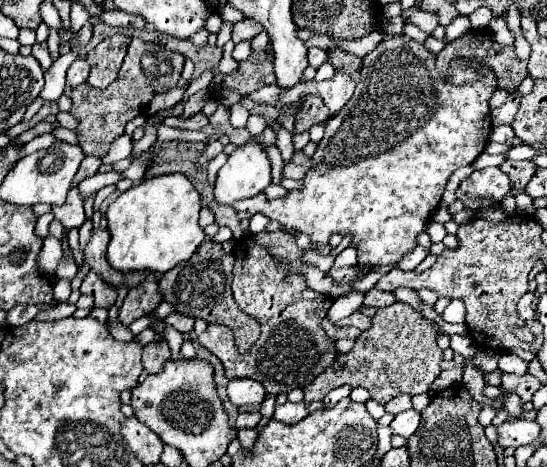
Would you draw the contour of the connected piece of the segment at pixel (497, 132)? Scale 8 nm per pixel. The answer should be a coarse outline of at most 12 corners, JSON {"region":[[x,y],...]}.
{"region":[[511,125],[493,127],[489,141],[511,145],[515,131]]}

